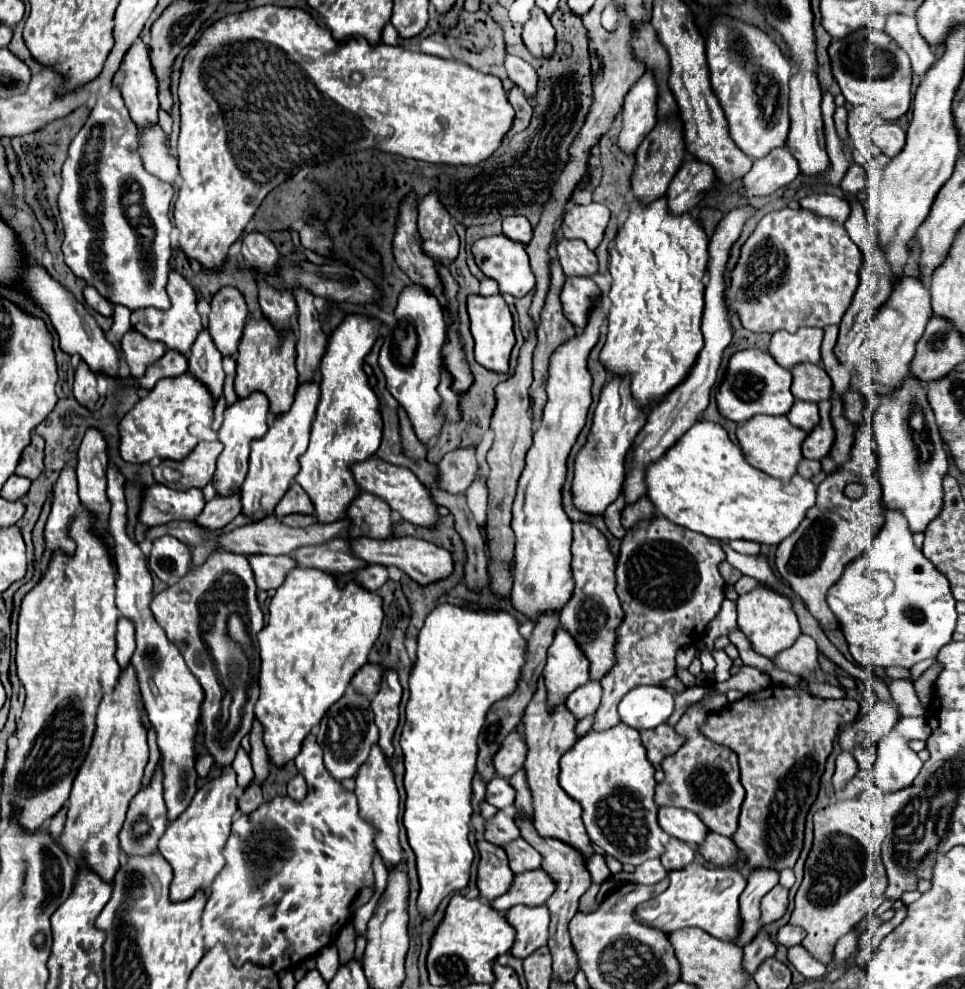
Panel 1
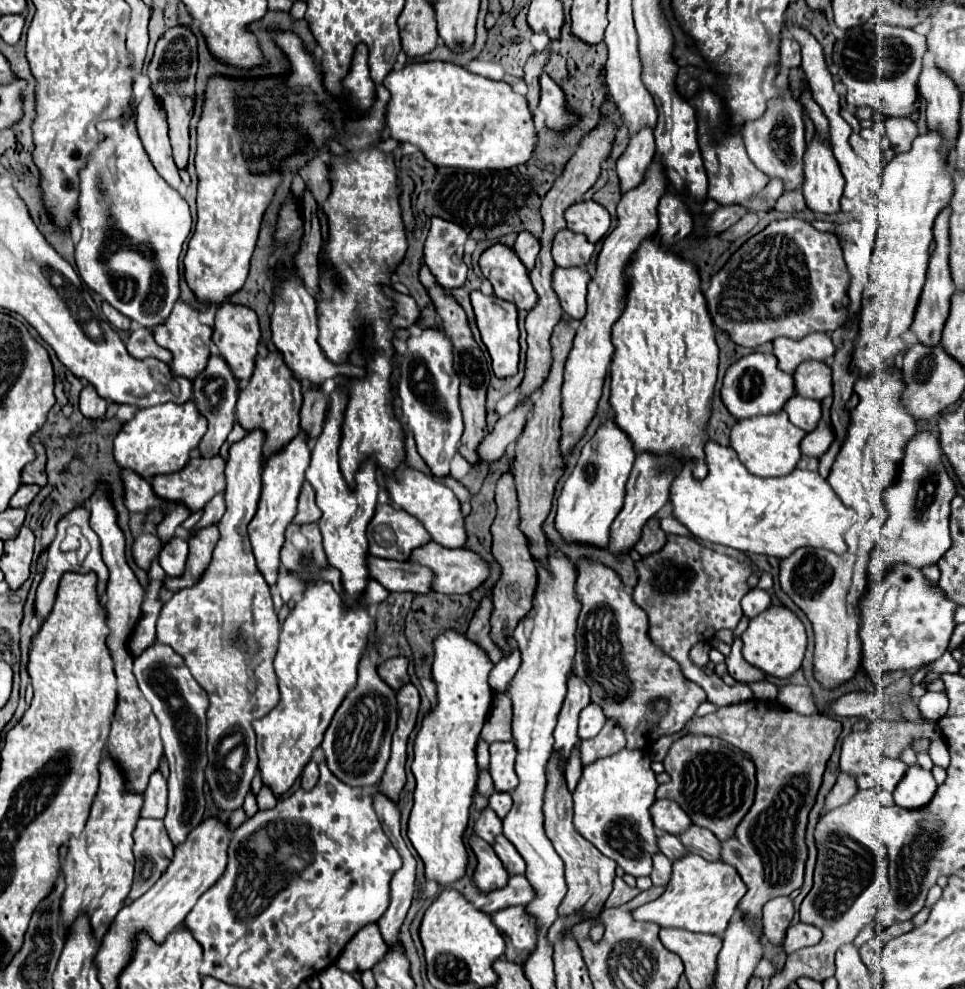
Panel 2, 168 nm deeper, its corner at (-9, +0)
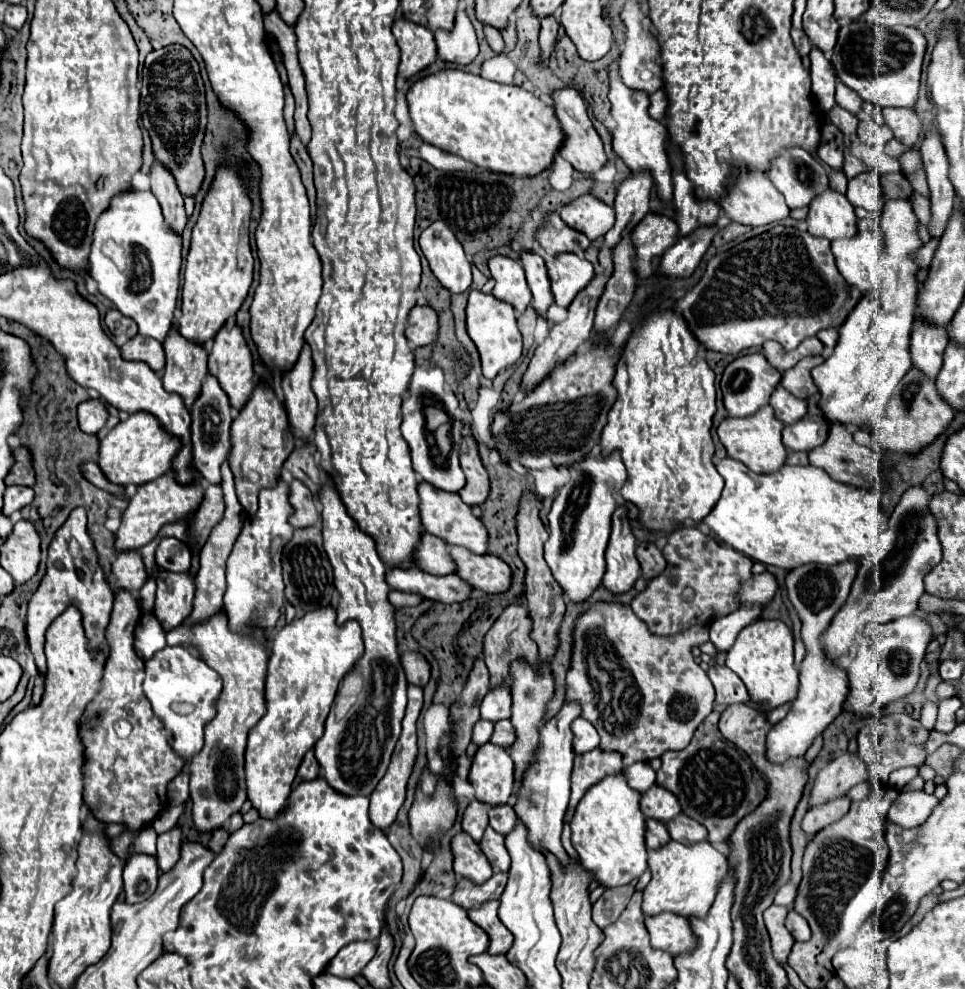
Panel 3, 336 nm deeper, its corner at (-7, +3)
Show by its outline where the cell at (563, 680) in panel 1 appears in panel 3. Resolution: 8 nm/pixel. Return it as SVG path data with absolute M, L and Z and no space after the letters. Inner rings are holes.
M575 702L565 704L561 712L547 722L547 726L539 732L539 750L535 752L535 762L531 768L527 768L527 774L523 776L523 782L519 790L515 792L515 804L513 810L517 818L523 820L527 828L527 836L531 846L539 850L541 854L551 852L559 864L565 868L569 856L561 846L561 828L563 828L563 816L569 804L569 788L571 788L571 770L573 770L573 758L575 752L571 748L571 722L579 718L579 706Z

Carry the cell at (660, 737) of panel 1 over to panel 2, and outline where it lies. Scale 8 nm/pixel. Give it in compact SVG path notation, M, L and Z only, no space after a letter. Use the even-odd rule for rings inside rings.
M749 699L737 705L721 707L719 711L693 717L685 723L685 733L689 735L709 735L727 741L733 747L739 747L743 753L751 755L755 763L755 777L757 777L757 793L755 803L749 813L739 823L735 835L723 843L721 859L737 869L741 879L747 885L747 893L739 903L739 911L761 917L761 909L767 901L779 895L791 895L797 887L803 885L803 871L807 861L807 845L805 845L805 831L807 831L807 815L815 805L817 791L821 787L821 777L825 773L825 765L835 749L837 737L841 733L841 723L831 719L829 715L801 715L797 711L785 711L781 705L773 705L773 701L763 699Z

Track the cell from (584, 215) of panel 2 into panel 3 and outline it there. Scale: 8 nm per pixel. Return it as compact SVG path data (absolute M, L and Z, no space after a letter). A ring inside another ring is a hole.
M585 194L563 206L561 220L567 226L583 232L589 240L597 240L615 224L615 212L599 198Z

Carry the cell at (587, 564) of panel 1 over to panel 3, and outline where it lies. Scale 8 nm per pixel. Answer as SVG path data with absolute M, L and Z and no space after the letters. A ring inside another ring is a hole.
M593 604L577 620L577 628L575 628L575 652L573 652L573 660L571 660L571 670L567 672L565 702L577 702L581 706L581 718L585 718L587 722L591 722L595 726L595 730L599 732L599 738L601 738L599 748L601 750L619 752L625 766L631 766L631 764L635 764L639 760L649 762L649 760L659 758L661 754L665 754L669 750L683 750L691 742L691 738L693 738L695 730L699 728L699 724L713 710L713 698L715 698L713 684L711 684L707 672L695 662L695 658L691 654L691 648L693 646L701 646L705 642L709 642L709 626L691 626L691 630L685 630L683 634L675 634L675 636L663 638L663 636L651 634L649 628L647 628L647 624L643 620L639 620L629 606L621 606L621 604Z

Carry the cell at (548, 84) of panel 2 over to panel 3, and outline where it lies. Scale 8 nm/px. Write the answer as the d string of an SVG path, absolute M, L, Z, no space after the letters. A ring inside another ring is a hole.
M573 88L557 90L557 92L553 94L553 100L555 100L555 114L557 114L559 122L561 122L561 128L563 128L565 136L567 136L565 146L561 148L559 156L565 158L565 160L567 160L575 170L579 170L579 172L587 172L587 174L599 172L599 170L607 164L609 158L607 158L607 154L605 154L605 150L603 150L603 142L601 142L601 138L597 136L597 130L593 128L593 122L591 122L589 114L587 114L585 100L583 100L583 98L577 94L577 90L573 90Z

